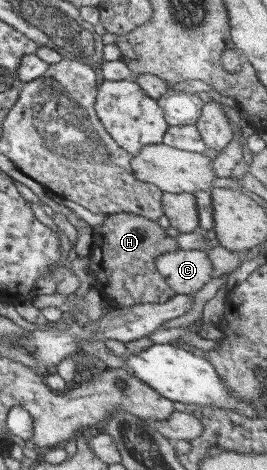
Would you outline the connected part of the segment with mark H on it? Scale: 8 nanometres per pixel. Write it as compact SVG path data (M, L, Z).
M112 213L103 215L106 219L101 225L92 227L91 246L88 253L89 271L95 277L95 290L107 301L108 305L116 308L130 307L139 303L164 303L175 296L175 291L168 287L164 278L158 273L155 266L155 257L163 253L170 253L178 249L178 244L174 238L166 234L164 228L158 226L155 221L150 221L146 217L132 213Z

